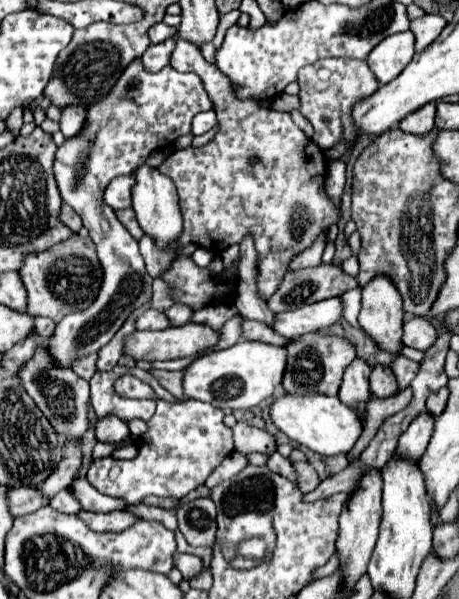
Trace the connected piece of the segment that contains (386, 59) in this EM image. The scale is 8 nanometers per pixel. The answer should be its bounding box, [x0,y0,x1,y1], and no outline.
[366,32,414,84]

